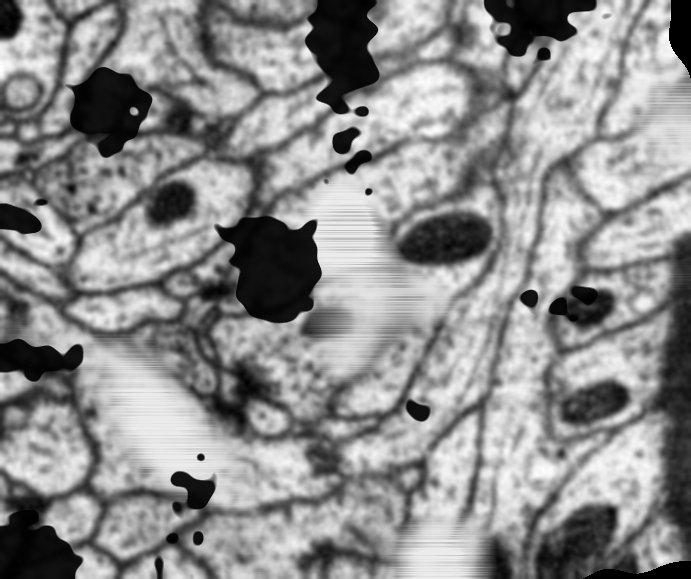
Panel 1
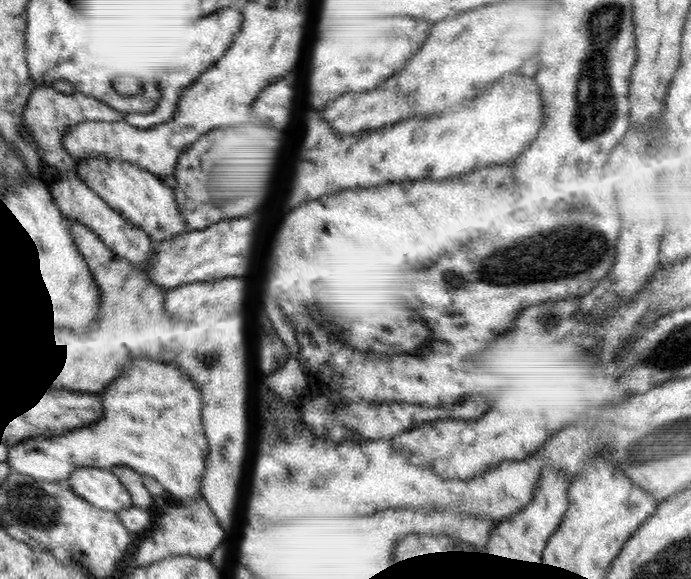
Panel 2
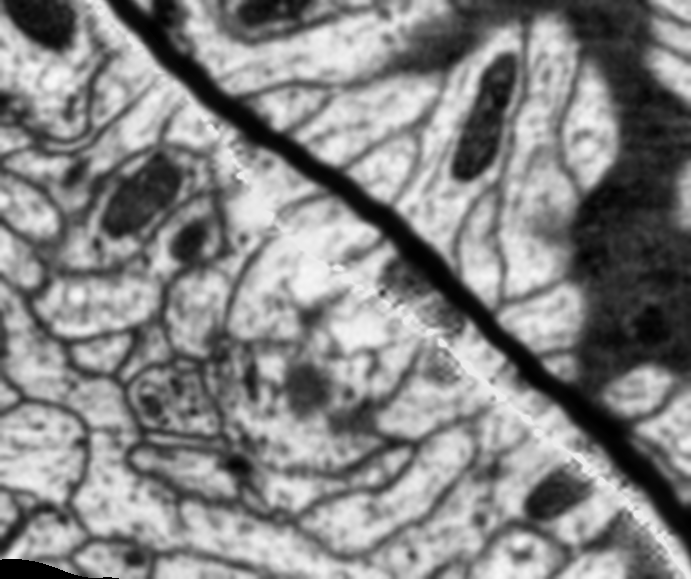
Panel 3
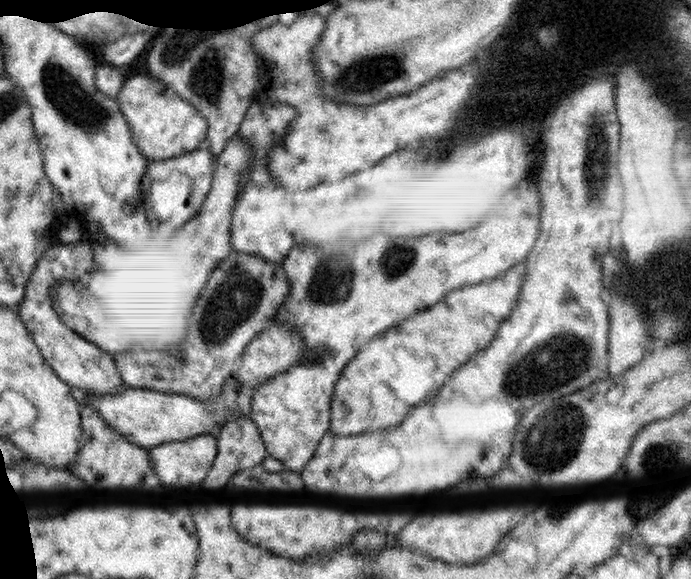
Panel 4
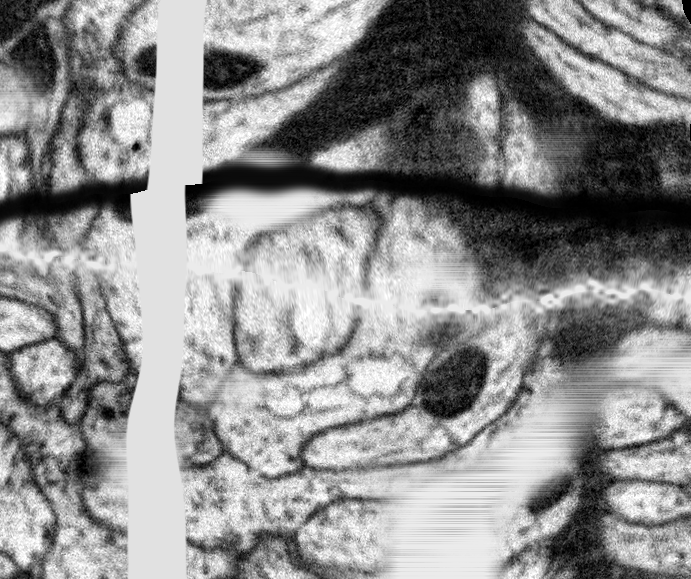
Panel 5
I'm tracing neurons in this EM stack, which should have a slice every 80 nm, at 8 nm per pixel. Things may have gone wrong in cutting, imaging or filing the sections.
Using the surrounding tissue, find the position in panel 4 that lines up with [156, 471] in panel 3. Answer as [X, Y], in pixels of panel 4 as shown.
[266, 526]

